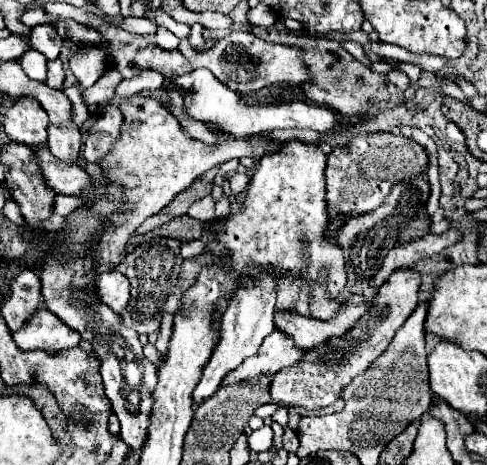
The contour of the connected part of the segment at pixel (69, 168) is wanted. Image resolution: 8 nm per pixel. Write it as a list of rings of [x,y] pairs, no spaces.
[[[46,147],[38,149],[36,157],[42,165],[42,175],[44,175],[46,183],[56,193],[78,195],[78,193],[82,193],[82,189],[88,189],[92,185],[92,177],[86,173],[86,169],[82,165],[64,165],[52,153],[48,153]]]

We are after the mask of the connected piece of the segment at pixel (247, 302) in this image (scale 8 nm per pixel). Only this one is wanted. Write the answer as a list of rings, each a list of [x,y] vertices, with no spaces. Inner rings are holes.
[[[262,273],[262,277],[256,281],[250,281],[250,279],[240,281],[238,293],[228,303],[228,309],[224,311],[224,317],[222,317],[220,343],[216,345],[204,369],[204,375],[192,393],[194,405],[200,405],[208,397],[212,397],[218,391],[222,377],[234,371],[246,357],[252,357],[258,351],[258,345],[264,341],[264,337],[276,329],[274,327],[274,303],[276,303],[276,287],[274,287],[274,281],[266,273]]]

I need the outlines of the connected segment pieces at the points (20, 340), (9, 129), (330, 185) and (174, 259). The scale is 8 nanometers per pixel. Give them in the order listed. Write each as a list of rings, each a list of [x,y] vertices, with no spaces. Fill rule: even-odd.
[[[48,309],[34,311],[34,317],[26,321],[22,329],[12,331],[12,339],[22,351],[42,349],[48,353],[78,347],[80,343],[80,335]]]
[[[20,97],[4,115],[4,129],[16,143],[38,145],[48,137],[48,117],[36,99]]]
[[[394,133],[356,135],[348,147],[336,147],[328,155],[326,167],[326,199],[330,215],[368,213],[376,209],[390,189],[406,177],[428,171],[428,153],[416,141]]]
[[[156,237],[148,243],[142,243],[130,251],[124,261],[116,267],[120,273],[124,273],[130,279],[132,285],[132,301],[122,315],[124,325],[128,329],[134,329],[136,333],[152,333],[160,329],[162,313],[166,297],[172,293],[172,289],[178,285],[178,273],[182,269],[182,255],[180,255],[180,241],[172,237]]]

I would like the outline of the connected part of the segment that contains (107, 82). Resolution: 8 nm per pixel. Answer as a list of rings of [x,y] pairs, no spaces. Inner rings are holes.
[[[110,69],[110,73],[106,73],[102,79],[98,79],[90,89],[84,89],[84,101],[88,105],[108,103],[116,95],[116,87],[120,83],[122,83],[122,75],[118,73],[118,69]]]

